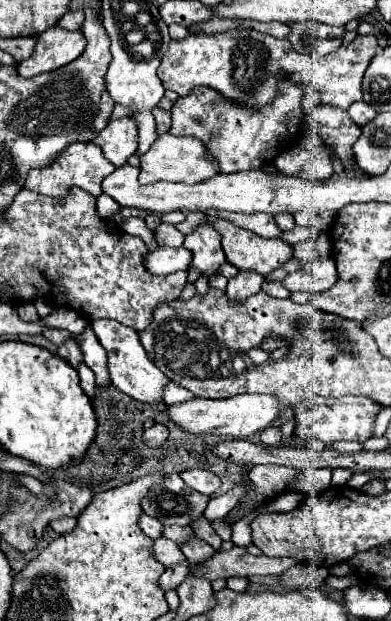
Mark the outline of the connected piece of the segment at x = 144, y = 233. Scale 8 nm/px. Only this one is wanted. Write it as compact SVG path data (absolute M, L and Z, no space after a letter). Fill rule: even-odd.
M130 217L123 222L122 229L130 235L141 237L141 239L149 245L149 249L155 249L155 247L157 247L157 245L155 245L155 239L153 239L153 233L147 229L144 219Z

